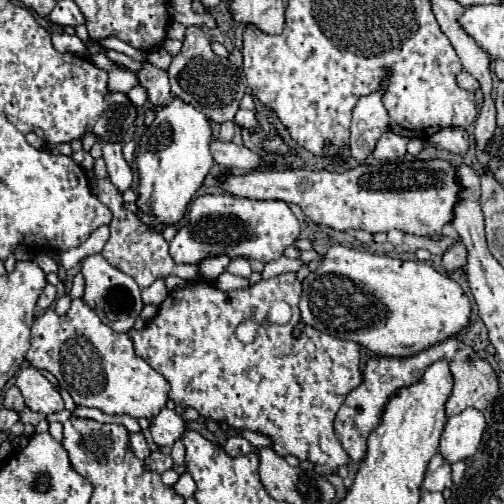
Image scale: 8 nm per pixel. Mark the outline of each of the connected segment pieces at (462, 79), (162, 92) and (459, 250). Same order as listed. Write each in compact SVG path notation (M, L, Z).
M465 70L457 76L457 82L461 84L461 88L465 88L465 90L469 90L469 92L477 92L477 90L481 88L481 84L479 84L469 72L465 72Z
M145 62L143 70L137 72L137 76L139 76L139 84L147 88L147 96L153 106L165 106L169 104L169 100L173 100L169 92L169 78L165 70L155 68L153 64Z
M457 240L445 254L443 254L443 268L447 272L453 272L457 268L461 268L467 262L467 248L461 240Z

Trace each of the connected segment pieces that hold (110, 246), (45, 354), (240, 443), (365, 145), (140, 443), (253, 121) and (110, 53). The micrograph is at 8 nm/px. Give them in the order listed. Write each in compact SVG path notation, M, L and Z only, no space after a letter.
M105 178L105 180L93 180L91 182L91 192L113 212L113 220L109 224L109 230L111 230L111 238L107 240L105 248L103 248L103 258L113 266L113 268L119 268L121 272L129 274L141 288L147 288L151 286L155 280L159 278L165 278L169 274L175 274L175 276L181 276L185 280L193 280L197 278L199 274L199 268L193 268L193 266L177 266L173 264L167 248L169 244L165 242L163 234L153 230L149 224L141 222L141 218L129 210L125 210L123 206L123 198L121 194L117 192L117 188L113 188L111 180Z
M73 300L65 316L57 316L53 310L45 310L37 316L31 328L31 348L25 358L37 370L49 370L79 406L99 408L107 414L129 414L133 418L153 418L167 404L169 382L135 354L133 342L129 340L127 334L115 332L109 326L105 326L83 300Z
M241 434L231 436L223 448L225 448L225 452L229 452L229 456L241 456L241 454L249 454L253 450L251 442L247 438L241 438Z
M379 92L359 98L353 110L349 152L357 162L365 162L373 152L379 136L389 130L389 114L381 102Z
M141 432L131 434L131 436L129 436L129 444L131 444L133 454L135 454L139 460L145 460L145 458L151 454L151 450L149 450L149 446L147 446L147 442L145 442L145 436L143 436Z
M239 110L235 114L235 124L249 130L249 132L255 132L257 130L257 118L255 118L255 112L253 110Z
M105 49L103 52L109 59L113 60L114 62L127 67L133 71L139 71L142 67L142 62L137 62L132 60L130 57L116 52L114 50Z

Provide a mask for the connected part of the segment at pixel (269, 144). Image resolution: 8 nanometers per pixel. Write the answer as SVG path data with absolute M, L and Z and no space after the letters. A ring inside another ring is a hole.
M275 134L275 136L271 136L271 140L267 140L265 142L265 150L267 152L277 152L277 154L285 154L285 152L289 152L291 148Z

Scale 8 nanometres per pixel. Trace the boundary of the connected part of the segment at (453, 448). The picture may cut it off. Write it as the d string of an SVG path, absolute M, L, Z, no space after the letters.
M467 408L465 412L447 418L439 442L439 454L449 464L471 458L481 442L483 430L485 416L475 408Z

